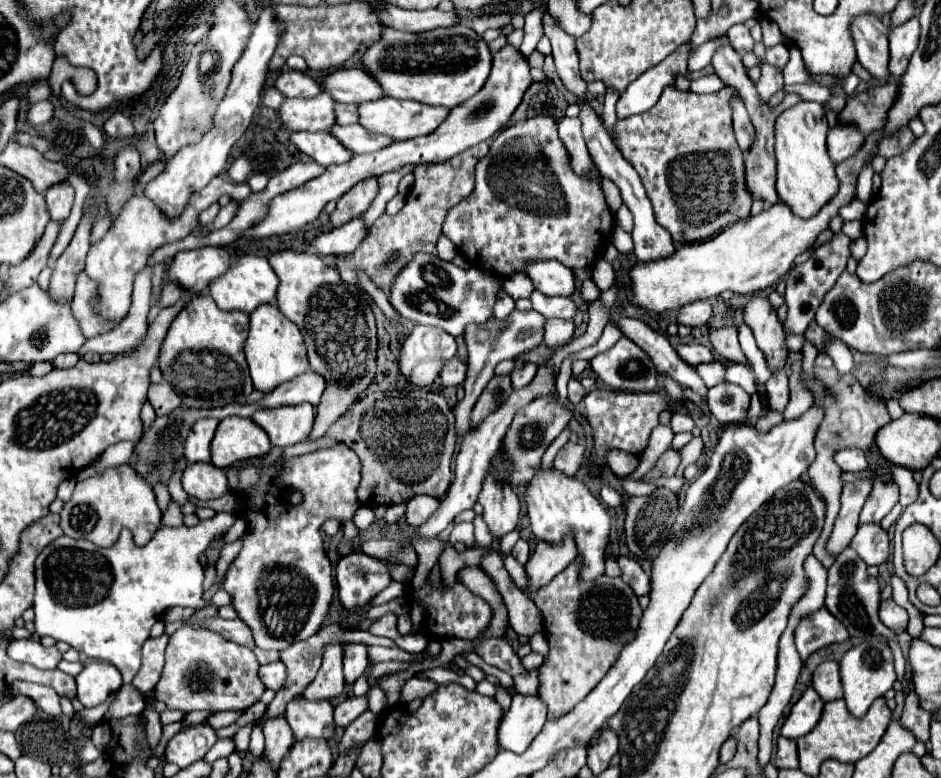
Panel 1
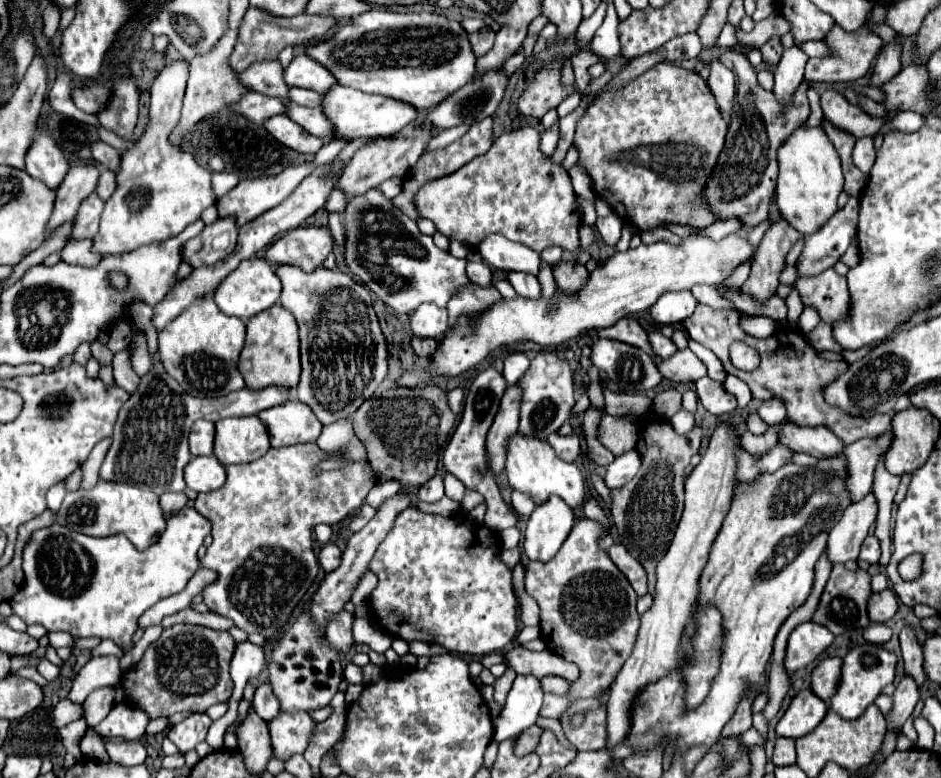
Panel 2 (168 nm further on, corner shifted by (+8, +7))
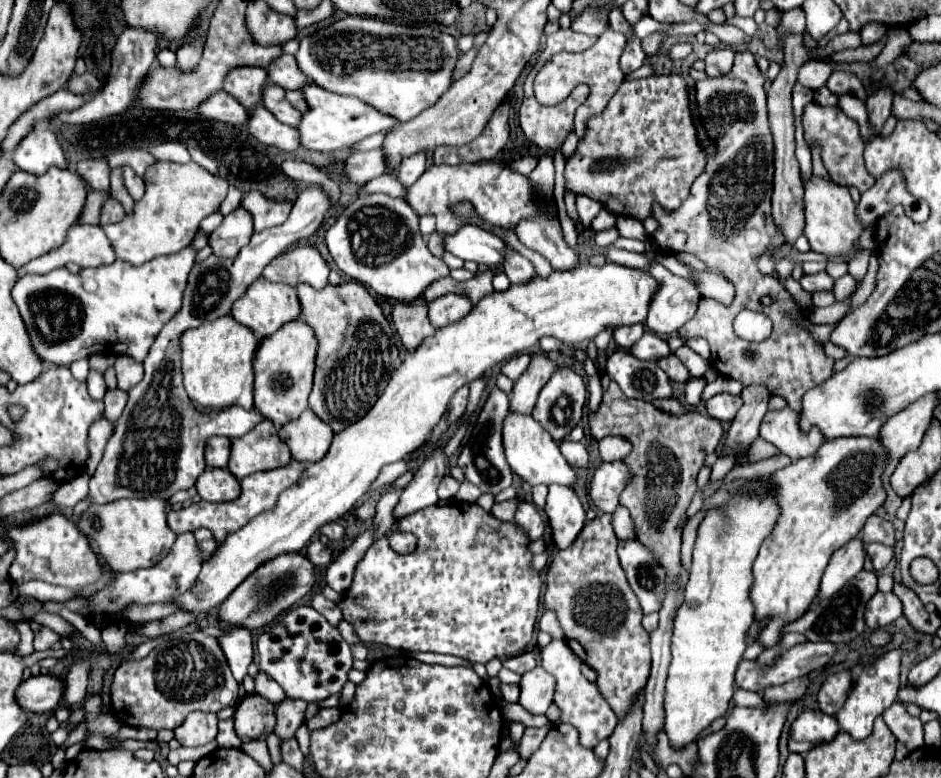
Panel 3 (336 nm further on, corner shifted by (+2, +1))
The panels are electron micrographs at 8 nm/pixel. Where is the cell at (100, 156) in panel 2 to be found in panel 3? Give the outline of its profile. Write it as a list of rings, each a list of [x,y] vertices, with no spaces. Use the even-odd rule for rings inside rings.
[[[123,167],[123,177],[125,177],[125,187],[127,187],[129,195],[133,197],[133,201],[139,201],[143,197],[143,193],[145,193],[143,179],[137,177],[135,171],[129,169],[129,167]]]

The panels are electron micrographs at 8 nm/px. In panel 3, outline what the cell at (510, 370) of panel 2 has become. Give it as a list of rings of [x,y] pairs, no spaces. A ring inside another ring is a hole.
[[[521,353],[521,355],[511,357],[511,359],[501,367],[501,373],[507,375],[509,379],[517,381],[517,379],[521,377],[521,373],[527,369],[527,365],[529,365],[529,355],[527,355],[527,353]]]

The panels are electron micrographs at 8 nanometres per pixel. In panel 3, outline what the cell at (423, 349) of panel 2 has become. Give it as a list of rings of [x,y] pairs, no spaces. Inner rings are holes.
[[[393,303],[393,323],[409,351],[413,351],[423,337],[435,333],[435,327],[429,321],[427,303]]]

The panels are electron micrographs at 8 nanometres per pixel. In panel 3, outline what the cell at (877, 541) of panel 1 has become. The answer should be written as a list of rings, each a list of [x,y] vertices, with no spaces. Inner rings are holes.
[[[871,543],[867,545],[867,553],[873,561],[873,569],[879,573],[891,559],[893,559],[893,549],[887,547],[887,545],[881,545],[881,543]]]

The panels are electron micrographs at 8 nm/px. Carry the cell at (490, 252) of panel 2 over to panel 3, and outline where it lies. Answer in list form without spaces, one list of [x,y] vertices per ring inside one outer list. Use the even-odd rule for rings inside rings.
[[[465,225],[457,233],[441,235],[443,249],[463,261],[475,261],[487,267],[501,267],[507,245],[477,225]]]

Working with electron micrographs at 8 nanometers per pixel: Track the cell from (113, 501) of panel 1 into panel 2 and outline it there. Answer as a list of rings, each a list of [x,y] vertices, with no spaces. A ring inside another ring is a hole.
[[[99,479],[97,485],[91,489],[79,489],[75,493],[65,495],[61,509],[57,511],[57,523],[91,537],[109,537],[125,533],[127,539],[139,551],[143,551],[163,533],[165,517],[159,507],[159,497],[155,493],[141,491],[127,483]]]

